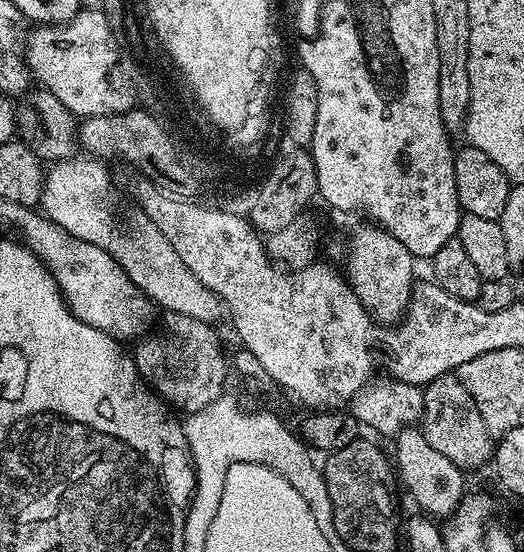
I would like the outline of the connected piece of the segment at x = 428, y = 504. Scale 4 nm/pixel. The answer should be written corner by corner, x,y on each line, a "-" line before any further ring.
416,426
402,428
394,437
396,443
396,458
394,456
394,468
398,473
399,483
408,487
410,495
416,499
416,504
421,513
433,518
447,518
451,516
460,501
466,495
464,489
465,473
445,455
440,454
430,446
424,437
424,433

